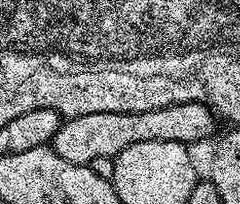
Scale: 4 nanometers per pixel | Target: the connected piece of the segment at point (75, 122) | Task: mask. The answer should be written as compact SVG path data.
M174 104L144 112L81 114L60 123L53 147L58 156L65 158L65 162L90 166L93 158L119 156L121 150L129 150L129 146L137 142L177 142L195 146L198 140L207 140L211 135L216 135L215 120L216 113L206 104Z

